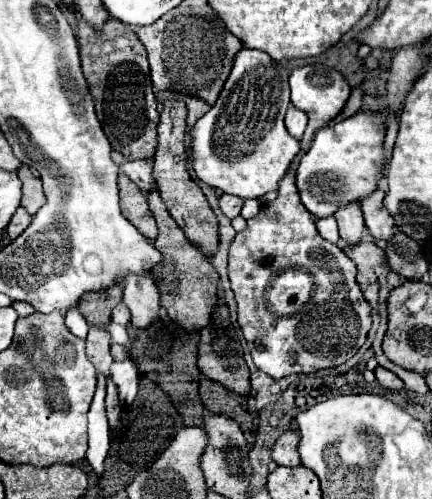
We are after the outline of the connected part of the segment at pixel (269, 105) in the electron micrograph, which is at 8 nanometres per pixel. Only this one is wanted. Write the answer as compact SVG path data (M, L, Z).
M242 48L216 104L192 128L192 164L198 178L212 188L242 198L258 198L276 190L278 180L300 150L300 142L284 128L288 104L286 68L262 50Z

